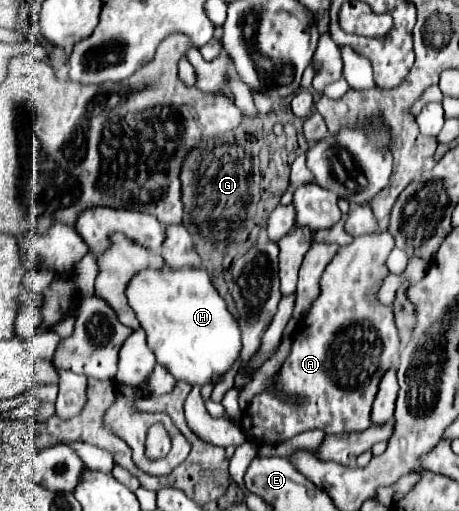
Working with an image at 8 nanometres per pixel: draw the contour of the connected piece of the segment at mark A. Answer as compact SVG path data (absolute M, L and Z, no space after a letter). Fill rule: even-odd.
M385 229L377 235L357 237L351 245L345 245L337 251L337 255L331 259L331 263L325 267L321 275L321 291L317 299L311 303L309 311L297 321L291 351L275 375L275 385L281 387L281 393L285 397L297 399L297 403L281 399L275 391L263 391L255 395L243 411L239 423L247 439L275 445L309 429L321 429L325 433L361 433L373 425L371 405L377 395L379 381L389 369L397 367L401 347L399 333L395 327L393 305L383 305L377 299L379 287L383 279L389 275L385 261L393 247L395 241Z

